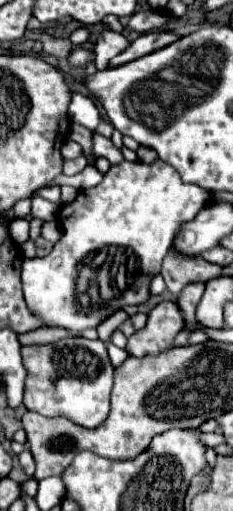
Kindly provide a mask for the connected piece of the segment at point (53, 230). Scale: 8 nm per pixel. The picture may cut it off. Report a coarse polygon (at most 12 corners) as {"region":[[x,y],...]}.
{"region":[[59,221],[43,223],[41,237],[55,243],[61,235]]}

